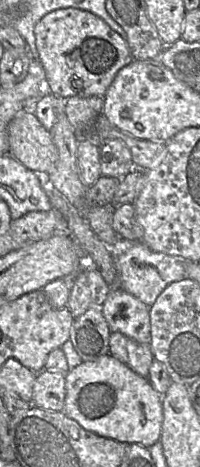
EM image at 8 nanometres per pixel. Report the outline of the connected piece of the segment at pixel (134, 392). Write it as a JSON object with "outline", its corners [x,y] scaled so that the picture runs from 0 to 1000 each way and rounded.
{"outline":[[[550,756],[475,773],[415,773],[330,799],[330,848],[315,882],[330,891],[385,901],[420,919],[620,951],[695,951],[745,959],[805,936],[810,848],[760,829],[740,809],[700,805]]]}

